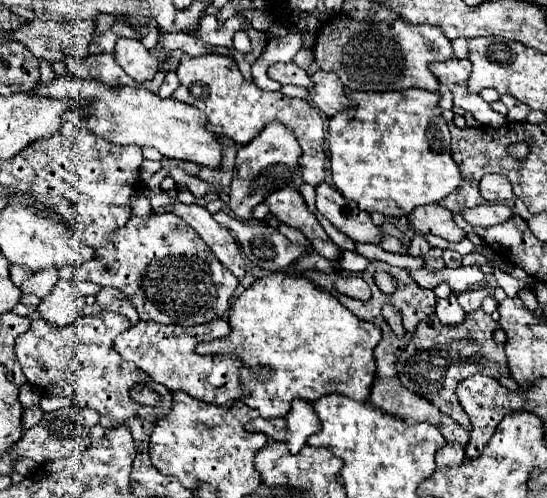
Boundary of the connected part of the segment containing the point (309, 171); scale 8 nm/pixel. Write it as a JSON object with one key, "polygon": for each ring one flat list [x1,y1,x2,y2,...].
{"polygon":[[203,54,197,58,183,56,177,68,177,76,181,80,181,86,177,88,177,92,173,92,173,98,201,110,207,116,209,132,229,136,237,144,247,144,263,130,267,122,279,120,285,126,291,126,303,148,299,160,303,166,305,182,317,186,319,182,325,180,323,118,317,108,309,106,309,102,301,98,287,98,281,92,265,92,257,88,251,80,245,80,241,76,237,62,231,56,221,56,221,54]]}

